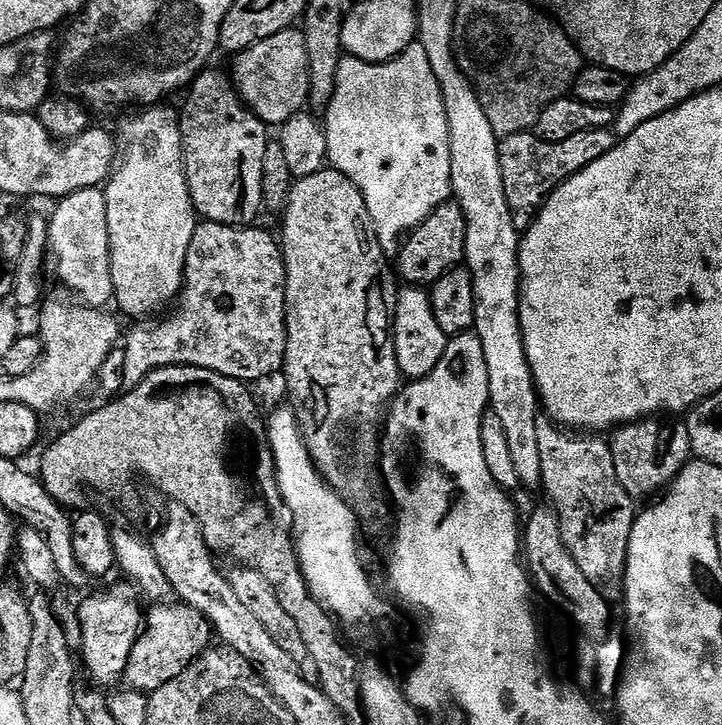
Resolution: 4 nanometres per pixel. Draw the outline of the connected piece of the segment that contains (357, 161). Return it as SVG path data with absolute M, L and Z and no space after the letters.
M414 42L385 64L371 64L345 55L338 66L334 98L328 103L326 115L328 117L323 117L322 123L328 143L328 164L358 186L376 227L378 246L382 246L389 258L395 258L400 255L402 237L423 224L440 204L449 203L452 196L446 106L442 102L438 78L434 78L434 70L430 70L426 50Z

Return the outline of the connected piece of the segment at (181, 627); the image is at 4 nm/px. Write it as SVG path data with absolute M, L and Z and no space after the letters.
M156 602L151 605L152 609L149 612L147 609L141 634L134 642L134 648L130 650L130 656L122 675L123 683L128 683L125 685L133 692L151 694L158 691L162 686L166 686L166 682L174 682L174 678L178 678L178 674L182 674L182 670L186 670L186 666L194 663L203 652L209 651L211 644L208 643L213 643L214 633L206 617L198 614L198 610L194 610L189 604L183 602L172 603Z

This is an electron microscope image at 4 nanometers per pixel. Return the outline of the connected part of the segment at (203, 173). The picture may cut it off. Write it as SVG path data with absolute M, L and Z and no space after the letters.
M209 66L197 74L186 95L188 97L184 100L184 109L181 107L178 115L182 130L186 186L190 190L196 215L210 224L225 224L235 228L251 225L260 208L265 207L262 194L262 158L270 139L269 125L263 124L241 100L229 73L219 72L215 66Z

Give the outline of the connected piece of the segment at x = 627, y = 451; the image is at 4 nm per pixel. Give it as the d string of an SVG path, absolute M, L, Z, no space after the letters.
M656 422L626 424L617 427L610 436L618 482L622 482L622 490L626 490L633 498L667 489L694 456L687 423L680 422L669 432L660 432L659 426L652 423Z

